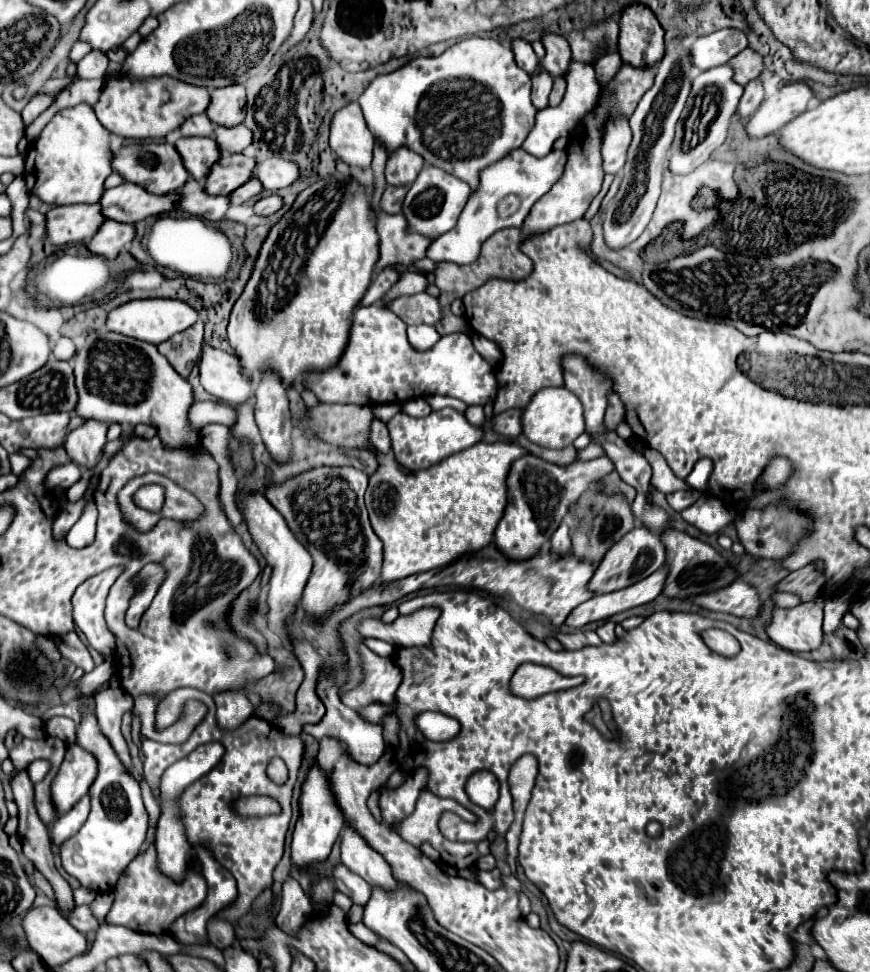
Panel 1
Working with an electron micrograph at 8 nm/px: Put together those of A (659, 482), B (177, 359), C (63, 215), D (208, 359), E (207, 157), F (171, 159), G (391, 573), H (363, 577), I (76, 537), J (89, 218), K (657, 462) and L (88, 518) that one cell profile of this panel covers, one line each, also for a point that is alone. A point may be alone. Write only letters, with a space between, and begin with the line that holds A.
A K
B
C J
D
E
F
G
H
I L

